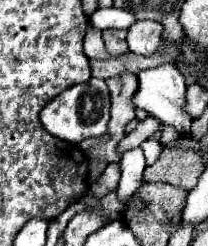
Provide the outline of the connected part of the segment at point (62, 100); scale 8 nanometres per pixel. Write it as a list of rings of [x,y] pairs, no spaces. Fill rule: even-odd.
[[[91,78],[87,84],[77,84],[65,92],[61,92],[57,98],[53,98],[41,110],[41,124],[49,134],[57,136],[59,140],[79,144],[87,138],[97,138],[97,136],[103,136],[107,132],[109,108],[111,108],[109,88],[107,88],[105,80]]]

